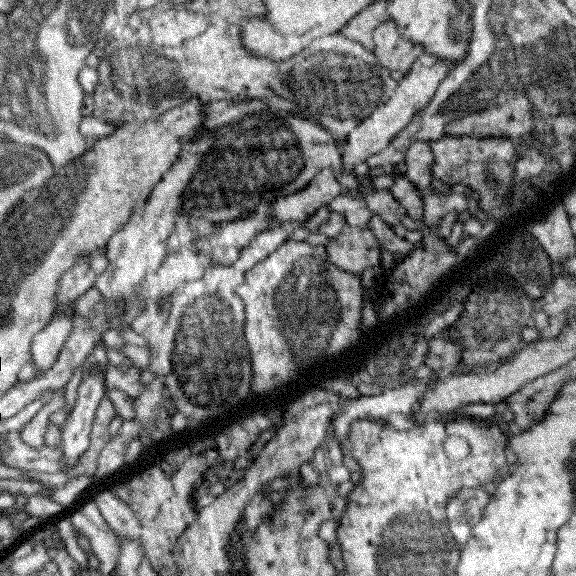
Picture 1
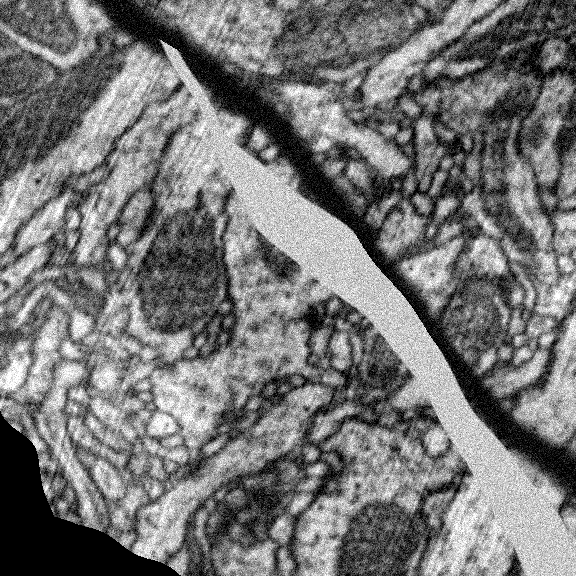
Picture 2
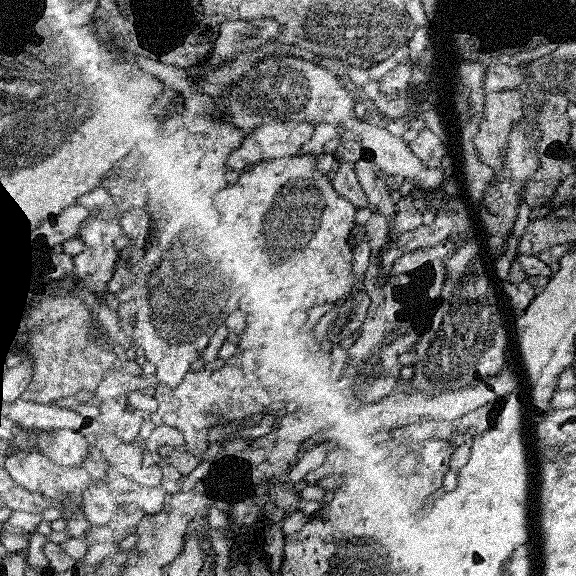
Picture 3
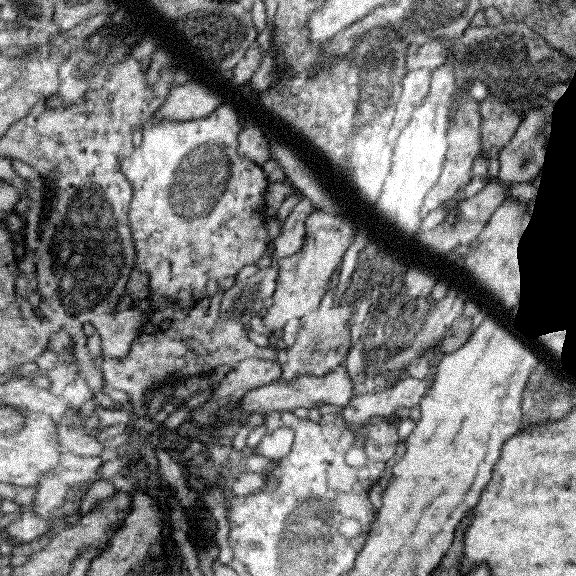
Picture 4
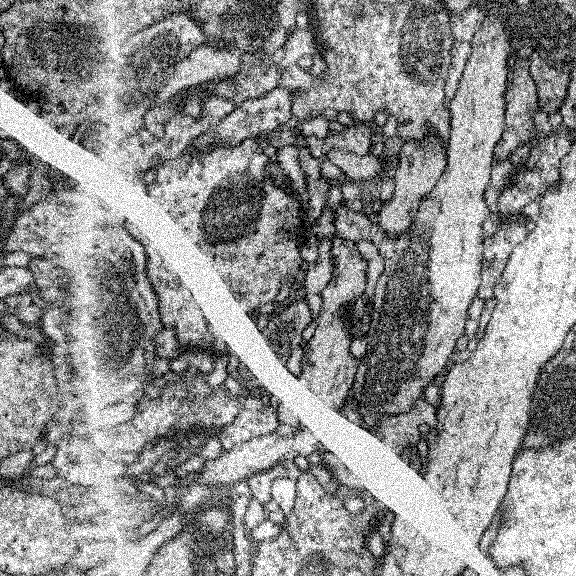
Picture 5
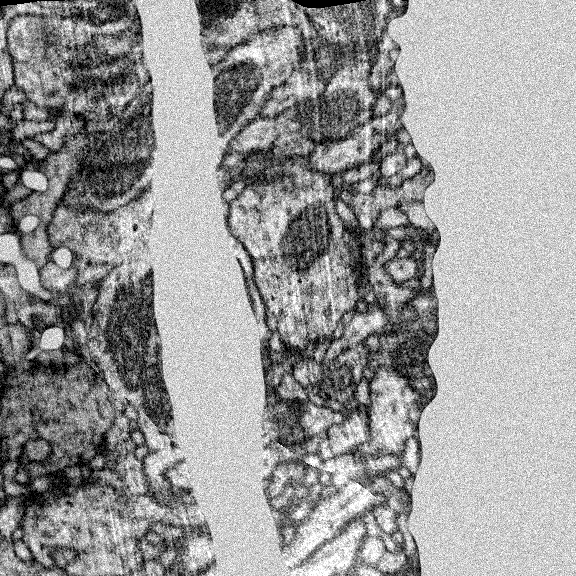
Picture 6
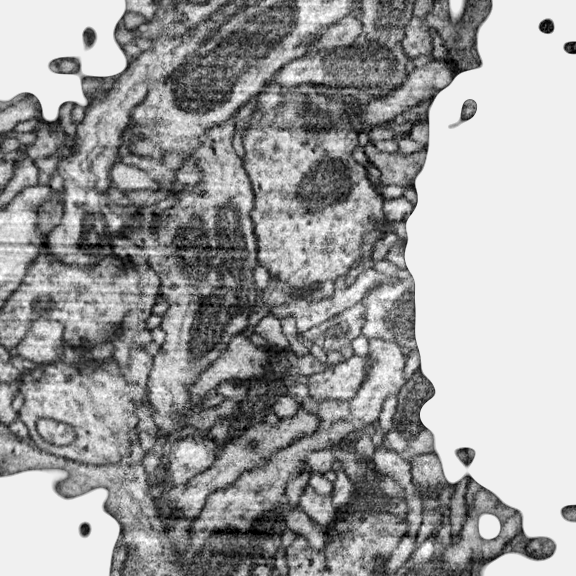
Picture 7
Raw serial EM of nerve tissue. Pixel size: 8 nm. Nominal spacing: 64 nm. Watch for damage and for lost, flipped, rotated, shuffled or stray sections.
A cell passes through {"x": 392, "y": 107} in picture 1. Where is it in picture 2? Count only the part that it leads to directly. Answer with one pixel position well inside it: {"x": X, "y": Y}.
{"x": 388, "y": 79}

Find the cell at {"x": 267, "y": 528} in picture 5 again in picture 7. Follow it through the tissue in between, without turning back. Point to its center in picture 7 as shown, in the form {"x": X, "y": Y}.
{"x": 321, "y": 511}

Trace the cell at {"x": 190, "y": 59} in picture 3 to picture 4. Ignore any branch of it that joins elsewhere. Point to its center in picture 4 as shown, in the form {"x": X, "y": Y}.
{"x": 85, "y": 30}

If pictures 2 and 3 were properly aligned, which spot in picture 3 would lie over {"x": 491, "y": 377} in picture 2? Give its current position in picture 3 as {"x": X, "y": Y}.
{"x": 495, "y": 371}

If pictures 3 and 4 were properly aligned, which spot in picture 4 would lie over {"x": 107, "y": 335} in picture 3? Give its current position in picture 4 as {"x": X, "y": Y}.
{"x": 11, "y": 307}

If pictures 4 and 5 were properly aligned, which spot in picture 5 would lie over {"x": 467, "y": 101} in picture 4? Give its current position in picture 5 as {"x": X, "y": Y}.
{"x": 514, "y": 65}

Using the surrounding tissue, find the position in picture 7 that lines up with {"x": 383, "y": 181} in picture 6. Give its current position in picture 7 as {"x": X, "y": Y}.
{"x": 409, "y": 143}

